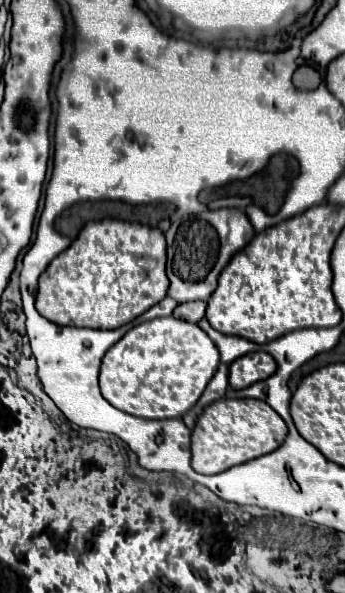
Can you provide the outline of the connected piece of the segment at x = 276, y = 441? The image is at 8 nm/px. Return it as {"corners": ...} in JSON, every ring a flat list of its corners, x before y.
{"corners":[[221,398,203,410,193,428,191,466,199,474,219,474,229,470,231,466,249,462,277,450,285,436,287,426,283,418,267,402,253,398]]}

